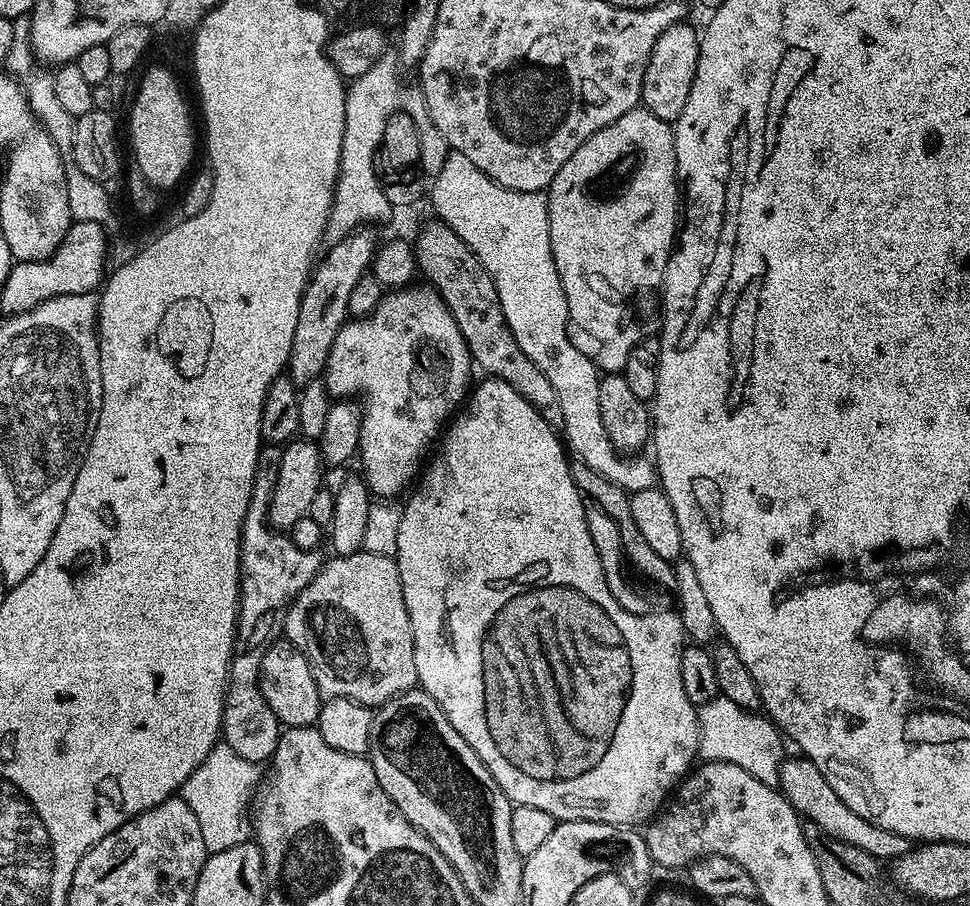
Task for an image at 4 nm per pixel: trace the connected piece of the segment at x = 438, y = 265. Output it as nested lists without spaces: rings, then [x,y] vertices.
[[[439,218],[433,219],[433,221],[433,224],[428,224],[421,230],[420,237],[415,237],[416,266],[422,276],[428,279],[425,281],[428,281],[440,293],[454,322],[458,322],[458,330],[462,334],[462,338],[466,338],[466,346],[472,355],[473,365],[479,371],[481,368],[485,377],[504,380],[510,386],[514,386],[514,390],[518,390],[518,394],[525,396],[535,406],[542,414],[542,418],[556,433],[563,433],[562,402],[558,402],[558,394],[554,390],[554,386],[550,386],[550,378],[546,378],[546,374],[542,374],[542,370],[538,370],[538,366],[534,366],[534,362],[530,362],[530,358],[526,358],[526,350],[522,350],[522,346],[518,346],[518,342],[506,322],[506,314],[502,314],[502,302],[498,298],[498,286],[494,286],[494,278],[486,270],[486,266],[482,266],[482,262],[470,251],[468,244],[462,242],[462,238],[458,238],[458,234],[454,234],[454,230],[450,226],[444,224],[443,220]]]

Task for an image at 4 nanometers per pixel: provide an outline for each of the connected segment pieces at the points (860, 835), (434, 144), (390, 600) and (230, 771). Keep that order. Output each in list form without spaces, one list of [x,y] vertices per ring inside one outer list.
[[[796,754],[793,760],[791,757],[782,762],[778,789],[797,815],[807,823],[818,826],[826,834],[830,834],[830,838],[858,846],[858,850],[866,850],[866,854],[870,854],[875,860],[891,862],[899,856],[905,856],[914,847],[913,841],[907,840],[902,834],[894,834],[894,830],[882,830],[882,826],[866,822],[862,814],[854,814],[854,810],[850,810],[850,806],[846,806],[846,802],[842,802],[842,798],[834,794],[834,790],[830,790],[830,782],[822,778],[822,770],[818,770],[818,766],[814,766],[814,762],[803,755]]]
[[[385,54],[370,70],[366,70],[366,74],[347,85],[346,130],[342,136],[342,162],[336,179],[336,193],[332,199],[332,213],[328,219],[326,236],[329,241],[343,240],[357,228],[376,226],[379,220],[393,215],[392,203],[386,198],[378,172],[376,176],[376,156],[378,160],[382,130],[386,130],[386,118],[390,118],[392,112],[408,112],[410,118],[418,122],[418,130],[422,134],[420,164],[429,177],[435,178],[438,170],[442,170],[446,163],[450,151],[446,138],[442,138],[442,130],[434,126],[419,87],[404,88],[400,81],[400,71],[402,68],[397,57]]]
[[[363,550],[349,556],[333,555],[331,559],[321,563],[320,571],[288,607],[283,635],[298,646],[306,662],[310,662],[321,697],[329,700],[346,698],[375,710],[395,696],[413,691],[418,684],[414,666],[414,634],[402,598],[398,566],[393,557]]]
[[[217,742],[206,754],[206,758],[190,778],[181,786],[179,795],[190,806],[194,818],[198,818],[198,826],[202,829],[202,842],[206,842],[209,854],[230,850],[230,846],[245,843],[250,836],[250,805],[254,793],[262,779],[261,765],[246,762],[230,746]]]

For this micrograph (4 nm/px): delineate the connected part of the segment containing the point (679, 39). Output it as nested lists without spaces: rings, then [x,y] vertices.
[[[686,22],[668,27],[654,42],[654,50],[650,54],[650,62],[644,71],[642,94],[640,95],[643,107],[650,114],[668,123],[675,123],[681,116],[686,100],[693,85],[694,74],[697,70],[697,54],[699,52],[699,35]]]

